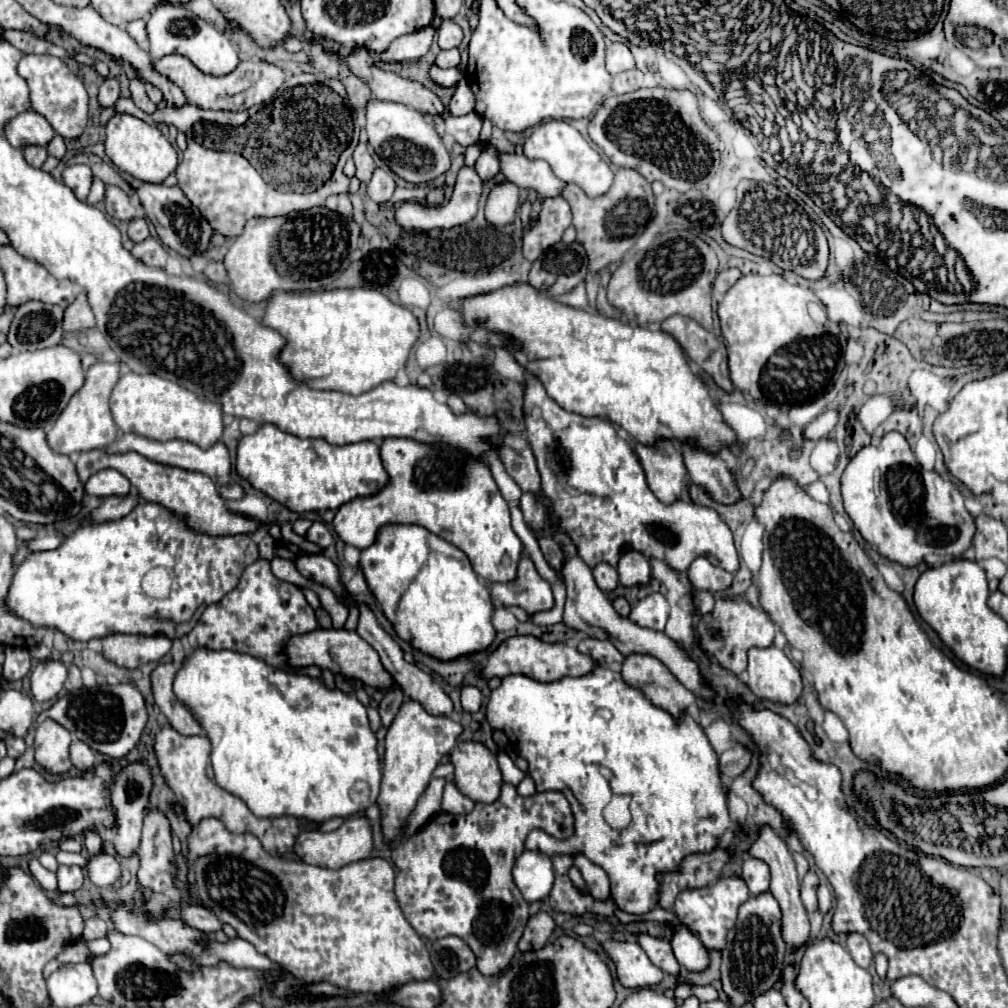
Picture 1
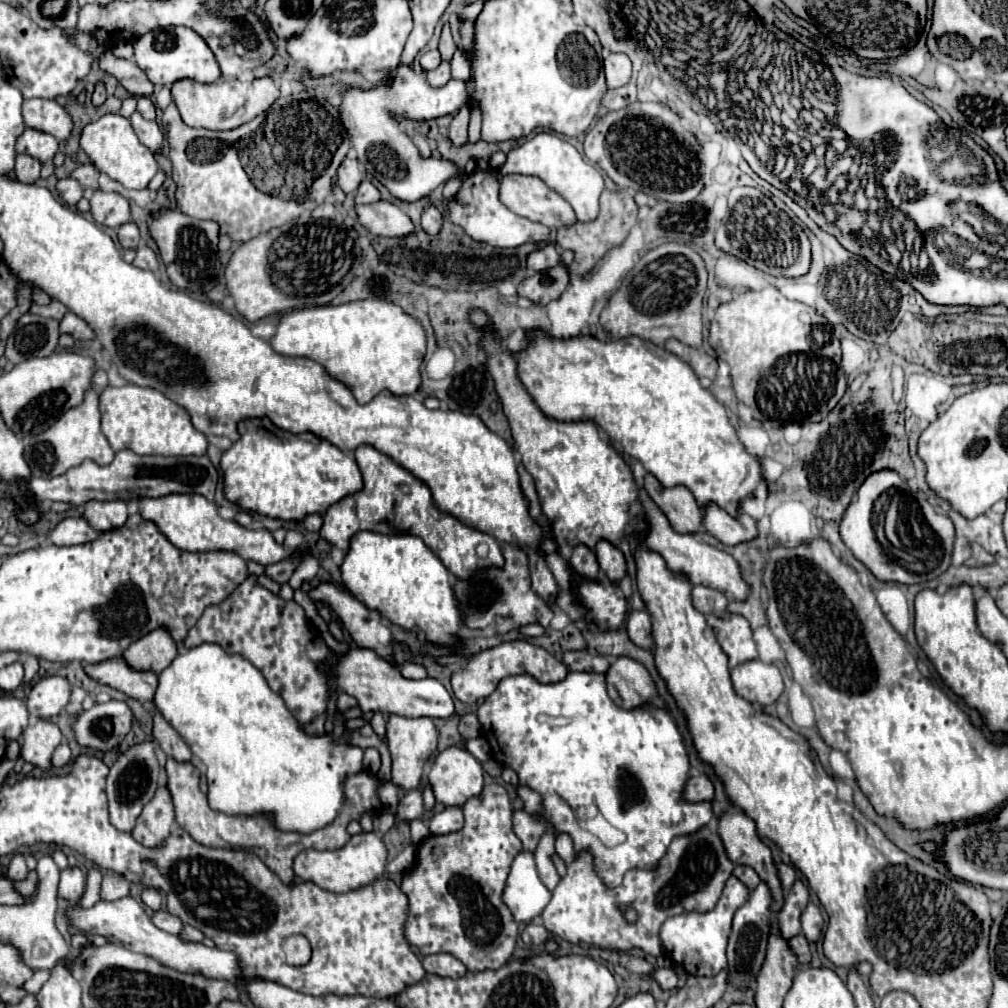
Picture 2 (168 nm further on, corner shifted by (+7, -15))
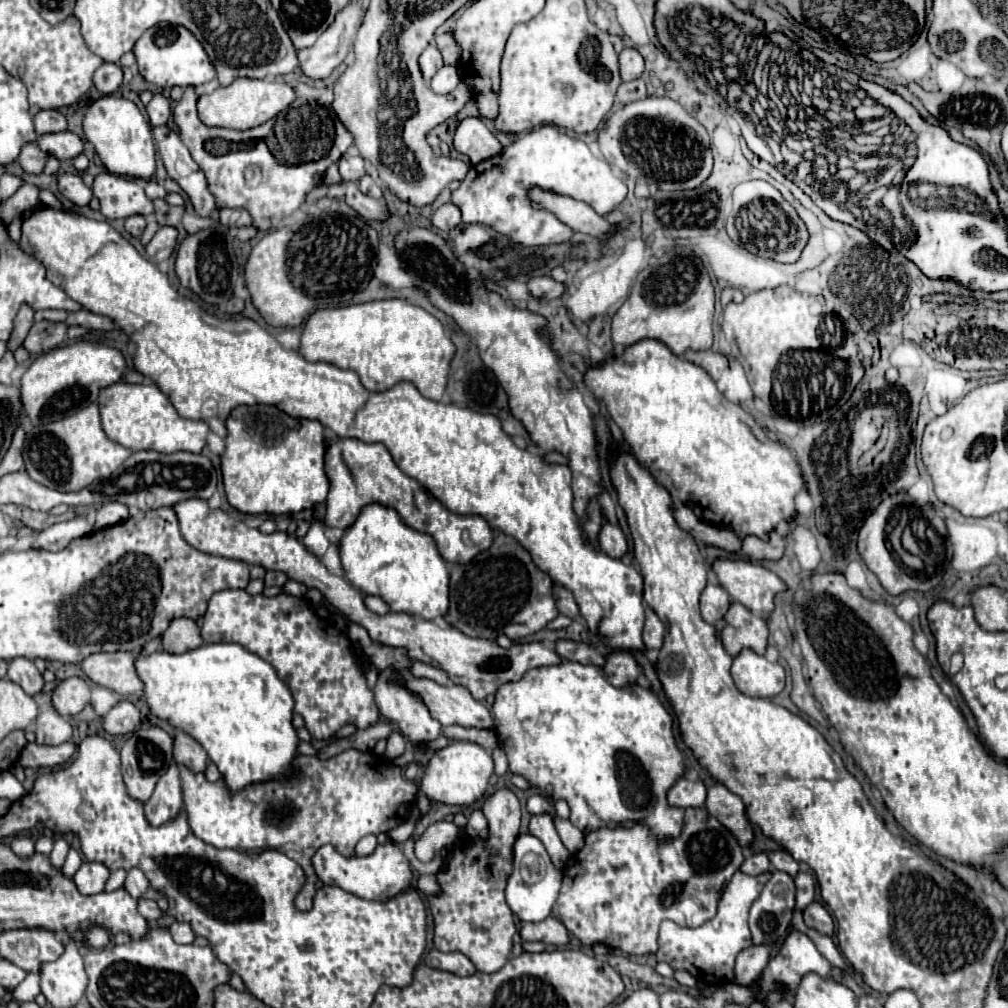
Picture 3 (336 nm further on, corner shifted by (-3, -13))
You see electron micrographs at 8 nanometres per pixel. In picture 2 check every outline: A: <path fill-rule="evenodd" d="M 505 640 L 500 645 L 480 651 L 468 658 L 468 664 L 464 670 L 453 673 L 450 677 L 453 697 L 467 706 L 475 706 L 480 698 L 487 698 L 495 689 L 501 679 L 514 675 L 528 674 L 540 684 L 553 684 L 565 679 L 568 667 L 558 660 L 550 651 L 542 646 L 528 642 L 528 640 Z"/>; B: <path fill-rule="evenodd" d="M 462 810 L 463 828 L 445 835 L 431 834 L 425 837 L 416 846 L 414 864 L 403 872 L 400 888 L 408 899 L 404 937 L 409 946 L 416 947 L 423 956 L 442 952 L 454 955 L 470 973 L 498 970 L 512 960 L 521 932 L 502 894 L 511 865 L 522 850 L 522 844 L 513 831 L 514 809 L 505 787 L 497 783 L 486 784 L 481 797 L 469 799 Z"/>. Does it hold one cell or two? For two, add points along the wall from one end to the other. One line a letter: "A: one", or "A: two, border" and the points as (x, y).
A: one
B: one

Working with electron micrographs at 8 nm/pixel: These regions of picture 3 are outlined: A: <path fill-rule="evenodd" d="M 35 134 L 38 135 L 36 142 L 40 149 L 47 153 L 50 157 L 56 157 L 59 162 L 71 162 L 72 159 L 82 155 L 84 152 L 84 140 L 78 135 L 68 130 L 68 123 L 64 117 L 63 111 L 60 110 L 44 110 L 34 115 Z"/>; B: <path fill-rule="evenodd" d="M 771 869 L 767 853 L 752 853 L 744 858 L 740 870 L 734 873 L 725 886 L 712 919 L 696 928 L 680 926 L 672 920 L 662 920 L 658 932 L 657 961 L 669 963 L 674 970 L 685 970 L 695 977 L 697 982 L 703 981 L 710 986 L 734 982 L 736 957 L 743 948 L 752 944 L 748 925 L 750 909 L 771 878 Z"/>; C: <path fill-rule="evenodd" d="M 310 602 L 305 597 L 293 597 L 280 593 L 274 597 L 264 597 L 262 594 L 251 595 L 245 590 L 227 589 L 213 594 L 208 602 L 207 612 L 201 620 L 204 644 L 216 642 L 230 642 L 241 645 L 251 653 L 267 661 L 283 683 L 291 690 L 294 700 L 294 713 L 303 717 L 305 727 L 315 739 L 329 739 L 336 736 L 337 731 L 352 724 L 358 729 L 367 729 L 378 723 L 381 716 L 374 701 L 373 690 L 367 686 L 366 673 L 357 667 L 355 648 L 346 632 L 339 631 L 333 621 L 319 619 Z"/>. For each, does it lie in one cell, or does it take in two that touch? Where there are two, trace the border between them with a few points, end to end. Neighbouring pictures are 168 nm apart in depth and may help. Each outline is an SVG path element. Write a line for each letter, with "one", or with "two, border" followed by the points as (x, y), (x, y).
A: two, border (68, 130), (46, 132), (38, 137)
B: two, border (740, 870), (752, 875), (759, 874), (767, 869), (770, 870)
C: one

